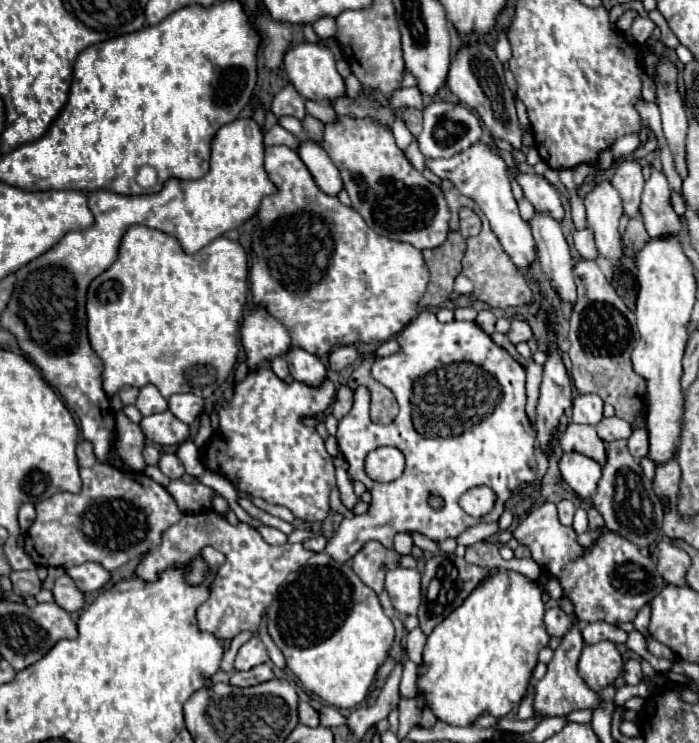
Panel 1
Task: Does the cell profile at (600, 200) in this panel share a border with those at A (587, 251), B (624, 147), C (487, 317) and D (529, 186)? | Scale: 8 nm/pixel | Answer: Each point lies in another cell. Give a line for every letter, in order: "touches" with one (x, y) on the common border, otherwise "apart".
A: touches (594, 239)
B: apart
C: apart
D: apart

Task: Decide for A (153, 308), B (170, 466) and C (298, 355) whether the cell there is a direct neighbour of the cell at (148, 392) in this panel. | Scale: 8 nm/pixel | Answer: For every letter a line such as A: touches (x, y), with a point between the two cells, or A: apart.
A: touches (155, 387)
B: apart
C: apart

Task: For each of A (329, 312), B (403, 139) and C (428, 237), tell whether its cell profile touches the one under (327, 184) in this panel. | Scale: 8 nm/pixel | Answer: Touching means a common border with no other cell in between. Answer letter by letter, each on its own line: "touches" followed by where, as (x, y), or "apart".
A: touches (313, 177)
B: apart
C: touches (333, 163)

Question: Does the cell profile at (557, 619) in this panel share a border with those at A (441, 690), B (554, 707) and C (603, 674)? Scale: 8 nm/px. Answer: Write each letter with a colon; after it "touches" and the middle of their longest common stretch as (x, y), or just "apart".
A: touches (545, 624)
B: touches (569, 630)
C: apart

